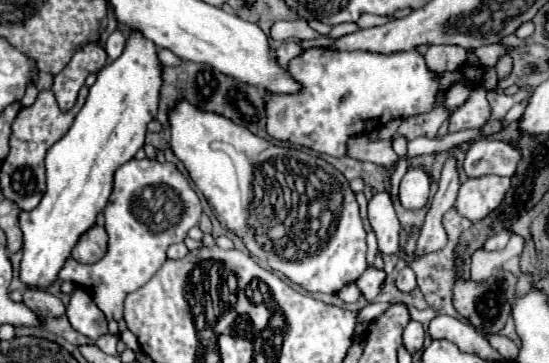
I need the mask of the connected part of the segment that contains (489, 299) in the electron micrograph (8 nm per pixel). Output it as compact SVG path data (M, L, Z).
M497 270L485 282L457 278L453 284L453 306L463 318L467 318L473 324L477 332L487 332L487 334L499 332L511 314L515 298L517 298L517 274L509 270Z

